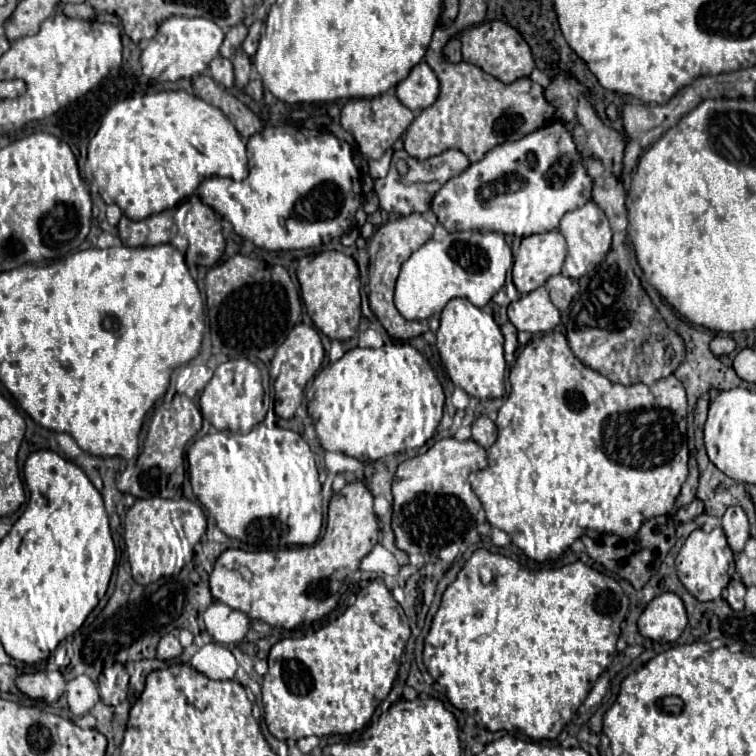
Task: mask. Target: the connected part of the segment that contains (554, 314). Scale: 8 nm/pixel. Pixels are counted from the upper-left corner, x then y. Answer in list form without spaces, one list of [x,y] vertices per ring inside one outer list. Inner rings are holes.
[[[536,288],[508,306],[508,318],[516,330],[550,332],[560,322],[560,312],[550,302],[546,288]]]

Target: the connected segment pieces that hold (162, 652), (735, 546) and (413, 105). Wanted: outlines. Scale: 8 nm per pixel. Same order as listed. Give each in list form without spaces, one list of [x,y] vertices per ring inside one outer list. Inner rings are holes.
[[[174,632],[166,634],[160,642],[158,642],[158,658],[160,660],[170,660],[182,654],[182,646],[178,642],[178,636]]]
[[[740,506],[728,508],[726,514],[722,516],[722,530],[728,538],[728,544],[730,544],[732,552],[734,554],[742,552],[746,540],[750,538],[750,526],[748,526],[746,512]]]
[[[422,60],[412,68],[410,76],[396,86],[396,96],[410,110],[424,110],[438,98],[438,86],[436,74]]]

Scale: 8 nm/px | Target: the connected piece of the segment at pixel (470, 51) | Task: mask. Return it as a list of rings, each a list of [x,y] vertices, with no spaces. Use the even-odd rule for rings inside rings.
[[[492,20],[492,22],[472,26],[472,28],[464,30],[460,40],[462,40],[464,62],[480,66],[484,72],[492,74],[494,78],[498,78],[506,84],[518,80],[518,78],[526,78],[534,70],[534,58],[532,58],[530,46],[512,26],[508,26],[502,20]]]

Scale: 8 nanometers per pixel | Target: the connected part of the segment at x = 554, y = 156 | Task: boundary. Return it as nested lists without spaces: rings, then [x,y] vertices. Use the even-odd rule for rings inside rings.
[[[560,122],[540,128],[522,140],[492,148],[478,164],[450,178],[434,196],[432,212],[448,232],[490,230],[508,236],[530,236],[556,230],[560,218],[590,200],[592,180],[582,168],[582,156]]]

